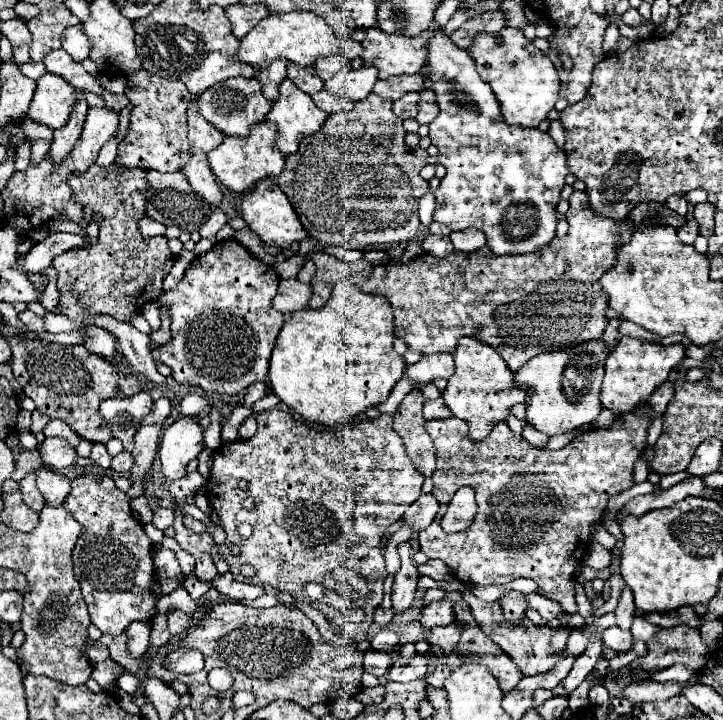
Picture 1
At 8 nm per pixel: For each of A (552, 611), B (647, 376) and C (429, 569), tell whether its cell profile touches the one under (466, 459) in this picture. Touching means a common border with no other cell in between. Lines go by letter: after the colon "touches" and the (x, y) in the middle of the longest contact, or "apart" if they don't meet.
A: touches (553, 600)
B: touches (625, 413)
C: touches (445, 564)

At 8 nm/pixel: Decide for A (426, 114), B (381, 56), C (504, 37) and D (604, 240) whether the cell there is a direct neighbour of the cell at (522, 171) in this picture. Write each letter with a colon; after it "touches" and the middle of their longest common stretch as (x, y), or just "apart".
A: touches (437, 104)
B: touches (425, 51)
C: touches (495, 96)
D: touches (518, 253)

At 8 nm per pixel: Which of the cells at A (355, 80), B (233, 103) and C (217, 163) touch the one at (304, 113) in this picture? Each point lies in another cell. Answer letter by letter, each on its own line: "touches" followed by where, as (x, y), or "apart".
A: apart
B: touches (268, 112)
C: touches (277, 137)

